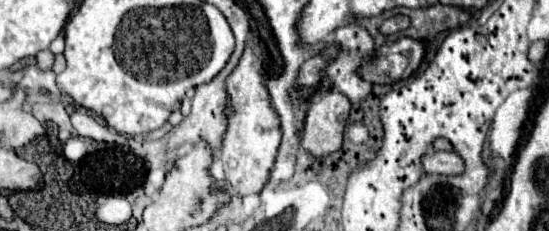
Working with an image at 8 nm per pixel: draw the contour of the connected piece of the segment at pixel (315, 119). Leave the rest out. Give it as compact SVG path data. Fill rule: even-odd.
M322 93L308 105L302 131L302 147L312 157L330 155L342 147L344 127L348 125L350 101L338 93Z

